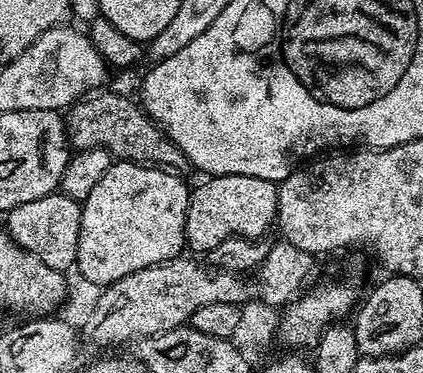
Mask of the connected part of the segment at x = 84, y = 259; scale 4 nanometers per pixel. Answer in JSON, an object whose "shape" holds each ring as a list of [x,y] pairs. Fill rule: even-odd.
{"shape":[[[115,160],[111,164],[104,179],[100,179],[96,187],[92,187],[92,195],[81,202],[76,269],[82,272],[84,280],[91,281],[97,287],[105,287],[124,279],[124,275],[132,275],[132,271],[170,261],[187,248],[186,216],[192,189],[178,177],[181,176],[177,172],[165,167],[138,165],[135,161]]]}

